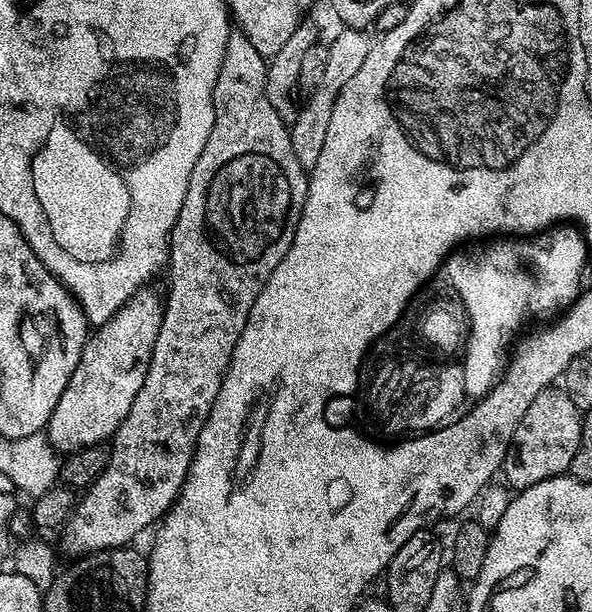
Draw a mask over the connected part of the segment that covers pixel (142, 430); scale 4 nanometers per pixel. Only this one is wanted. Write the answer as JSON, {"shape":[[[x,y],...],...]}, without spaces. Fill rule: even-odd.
{"shape":[[[240,31],[230,32],[227,45],[223,51],[223,63],[219,63],[219,75],[215,79],[213,88],[213,110],[215,123],[211,127],[211,135],[207,135],[207,147],[203,147],[203,155],[199,155],[199,163],[195,163],[195,171],[191,171],[191,179],[187,183],[187,195],[183,199],[183,207],[175,219],[175,227],[169,232],[169,256],[167,258],[167,274],[169,273],[169,294],[163,297],[165,310],[163,323],[159,327],[159,339],[155,339],[155,347],[151,355],[151,363],[147,367],[147,379],[143,379],[143,387],[139,387],[139,395],[135,395],[135,403],[131,403],[131,411],[119,423],[113,432],[111,448],[109,449],[109,462],[102,473],[97,476],[93,484],[80,494],[79,500],[74,504],[73,512],[63,526],[60,534],[61,545],[73,555],[98,553],[104,549],[120,549],[128,546],[149,524],[160,522],[166,511],[173,506],[173,502],[181,494],[181,484],[189,470],[193,452],[199,439],[199,431],[203,431],[203,423],[207,423],[207,415],[211,411],[211,403],[215,403],[215,395],[219,395],[219,387],[223,383],[223,375],[231,363],[231,355],[235,351],[235,343],[239,343],[239,335],[243,335],[243,327],[247,323],[247,315],[259,299],[259,291],[271,279],[271,271],[279,267],[279,263],[287,255],[291,243],[295,239],[297,224],[307,199],[309,178],[307,171],[295,159],[295,147],[291,147],[289,138],[290,126],[282,120],[280,115],[271,107],[271,99],[267,99],[265,90],[265,66],[267,58],[259,55],[251,41],[244,37]]]}

